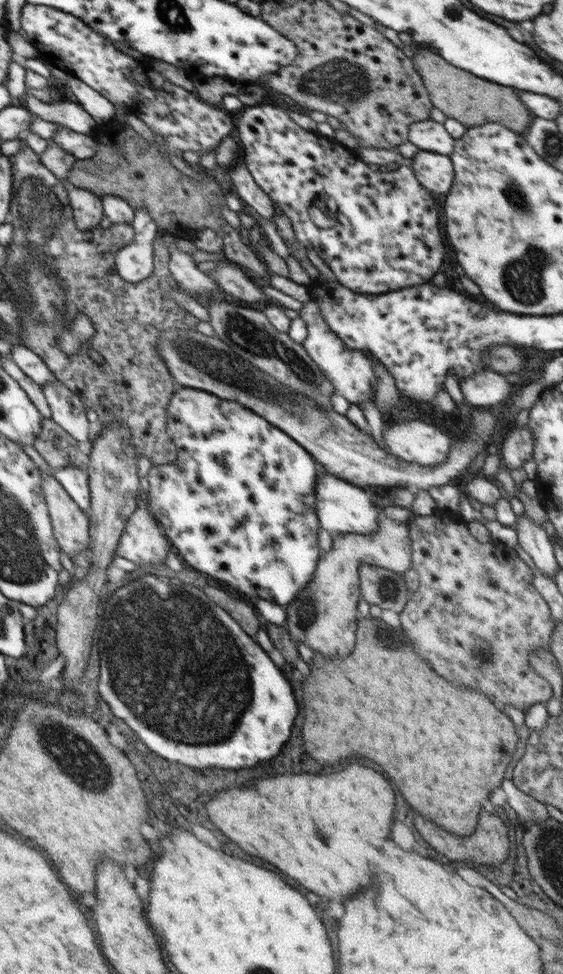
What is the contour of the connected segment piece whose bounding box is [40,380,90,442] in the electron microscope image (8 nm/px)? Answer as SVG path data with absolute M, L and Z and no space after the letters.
M60 380L40 386L50 408L51 420L56 422L74 440L86 442L88 439L88 408L80 401L78 394L72 393Z

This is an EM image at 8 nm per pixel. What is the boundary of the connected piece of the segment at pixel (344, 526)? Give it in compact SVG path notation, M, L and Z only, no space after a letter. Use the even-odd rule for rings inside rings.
M326 474L317 477L317 515L320 526L326 531L336 531L341 534L372 535L376 533L379 523L379 506L371 500L364 489L355 487L352 483Z

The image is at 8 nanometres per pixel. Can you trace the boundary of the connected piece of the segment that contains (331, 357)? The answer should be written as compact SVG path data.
M313 298L303 302L299 314L307 326L307 337L303 340L303 347L319 366L323 375L332 381L335 392L341 394L351 405L373 401L377 390L376 374L372 367L374 356L366 357L365 351L349 349L344 341L328 326L319 309L319 304Z

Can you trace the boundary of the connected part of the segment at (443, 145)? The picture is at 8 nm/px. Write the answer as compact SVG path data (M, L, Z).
M432 119L414 122L409 126L408 140L419 150L450 156L454 150L455 138L445 129L443 123Z

